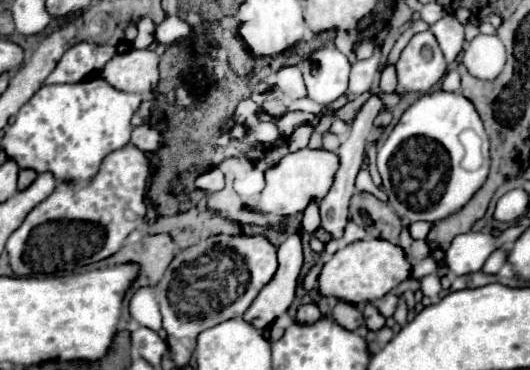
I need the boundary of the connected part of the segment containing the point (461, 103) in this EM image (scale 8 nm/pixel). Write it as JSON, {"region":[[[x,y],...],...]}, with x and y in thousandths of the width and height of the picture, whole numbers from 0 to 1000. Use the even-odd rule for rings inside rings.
{"region":[[[823,246],[792,262],[717,392],[709,441],[721,478],[721,511],[732,527],[732,554],[762,597],[823,603],[842,592],[853,570],[868,570],[868,559],[875,559],[875,549],[883,549],[883,538],[891,538],[891,527],[913,500],[925,451],[921,419],[898,462],[883,462],[868,446],[875,397],[864,365],[879,349],[894,349],[913,370],[913,338],[894,284],[875,257]]]}

